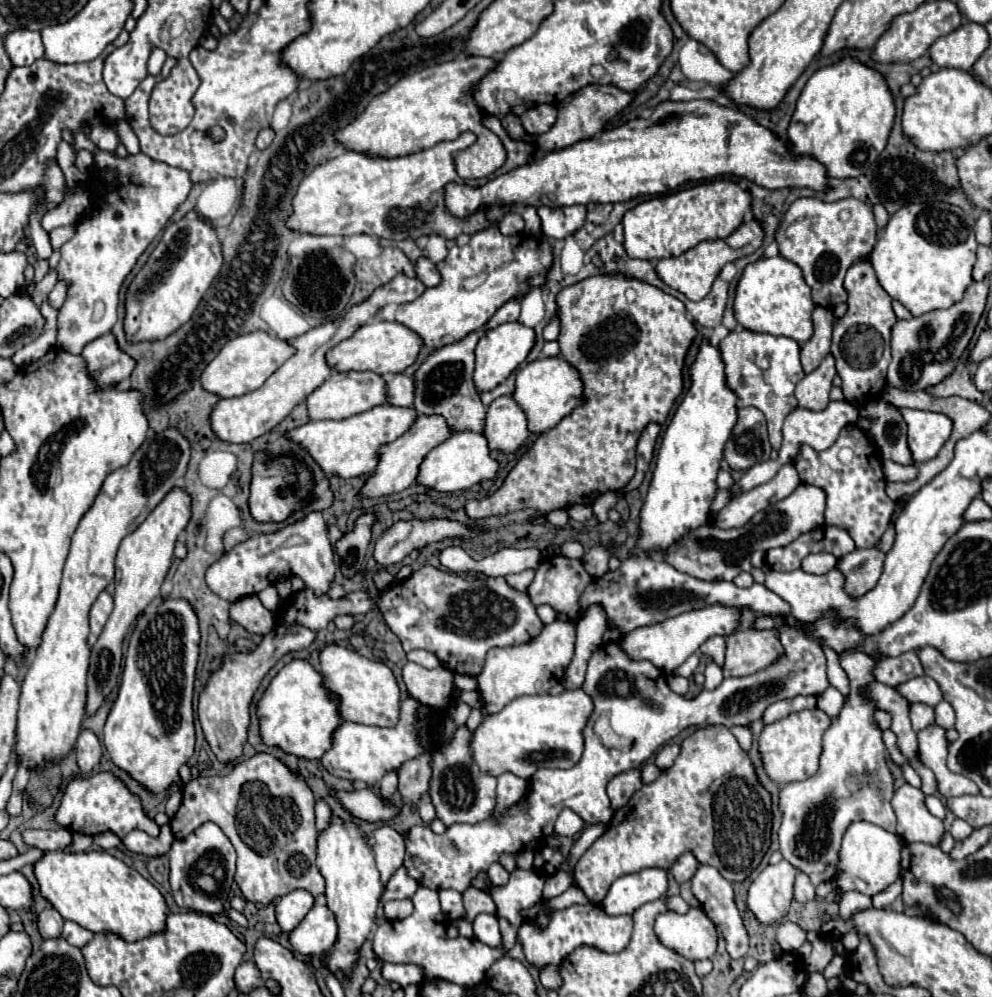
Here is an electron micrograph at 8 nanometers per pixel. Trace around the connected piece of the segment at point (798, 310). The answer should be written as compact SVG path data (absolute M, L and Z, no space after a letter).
M781 256L761 258L749 264L743 270L735 288L735 302L733 302L735 320L751 332L787 336L803 344L813 336L813 320L811 320L813 308L815 304L811 300L811 290L803 280L801 268Z

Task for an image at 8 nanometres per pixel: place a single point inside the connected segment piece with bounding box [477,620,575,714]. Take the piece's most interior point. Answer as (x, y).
(533, 667)

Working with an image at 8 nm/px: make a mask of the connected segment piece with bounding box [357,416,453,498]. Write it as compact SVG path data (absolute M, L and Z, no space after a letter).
M417 416L413 426L399 436L397 440L383 444L377 452L377 466L375 472L365 480L365 484L359 490L359 498L381 498L381 496L389 496L389 494L397 494L405 488L409 488L415 478L417 478L417 462L421 462L421 458L425 458L425 454L445 442L445 438L449 438L449 434L453 434L449 430L449 426L445 426L445 422L441 422L441 418L421 418Z

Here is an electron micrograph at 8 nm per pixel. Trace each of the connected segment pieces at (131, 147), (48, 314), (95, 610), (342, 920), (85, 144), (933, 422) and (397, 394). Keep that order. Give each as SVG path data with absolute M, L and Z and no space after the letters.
M113 120L111 128L117 132L117 136L121 138L121 142L125 144L125 148L127 148L129 154L139 154L141 152L139 150L139 140L133 134L133 130L131 130L131 126L129 126L127 120Z
M43 302L41 312L43 312L43 318L45 318L45 330L43 330L43 334L41 334L37 340L33 340L29 346L21 348L21 350L11 358L19 368L21 368L21 366L29 366L31 362L39 360L41 356L45 356L45 354L55 346L55 334L57 334L57 330L55 330L57 324L55 324L55 320L57 320L57 310L51 308L49 302Z
M101 592L97 596L97 600L93 602L91 606L91 612L89 612L89 626L91 626L91 634L89 634L89 644L93 646L93 642L97 642L109 614L113 610L113 596L109 596L107 592Z
M331 816L329 828L319 836L317 868L327 884L325 890L327 908L335 914L339 926L335 944L323 954L323 966L333 976L349 978L359 960L363 942L367 940L369 932L375 928L375 918L381 904L379 898L383 894L379 870L373 860L373 850L355 822L345 822L337 816Z
M75 130L75 132L73 132L73 152L77 154L81 148L89 148L91 152L95 152L97 146L95 146L93 142L89 142L81 130Z
M897 408L907 422L909 428L909 448L913 452L913 460L925 462L937 456L941 446L947 442L953 430L953 422L949 416L929 410L911 410L911 408Z
M391 374L385 380L385 392L387 392L387 404L407 408L413 404L413 378L403 374Z

